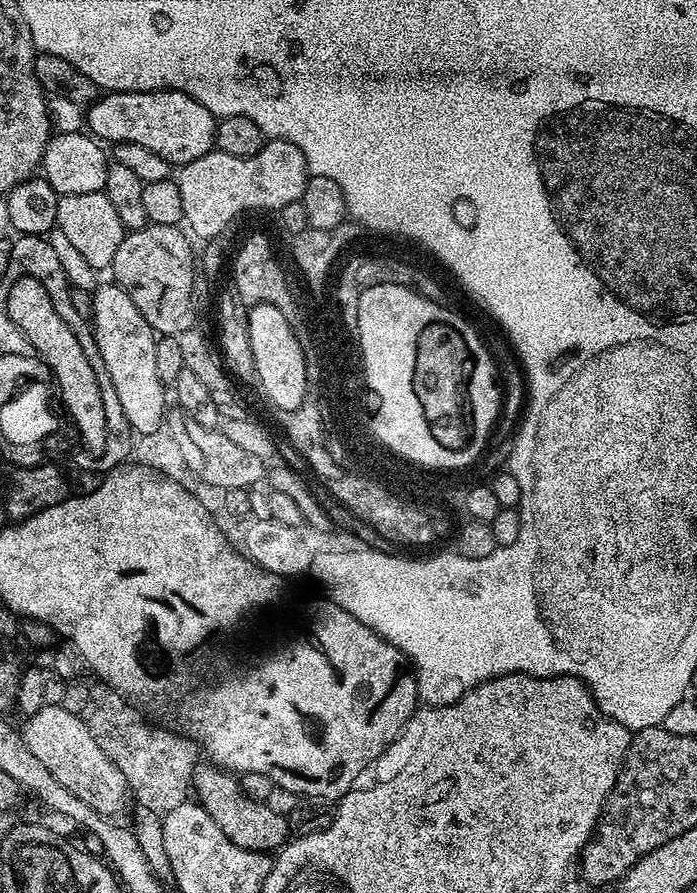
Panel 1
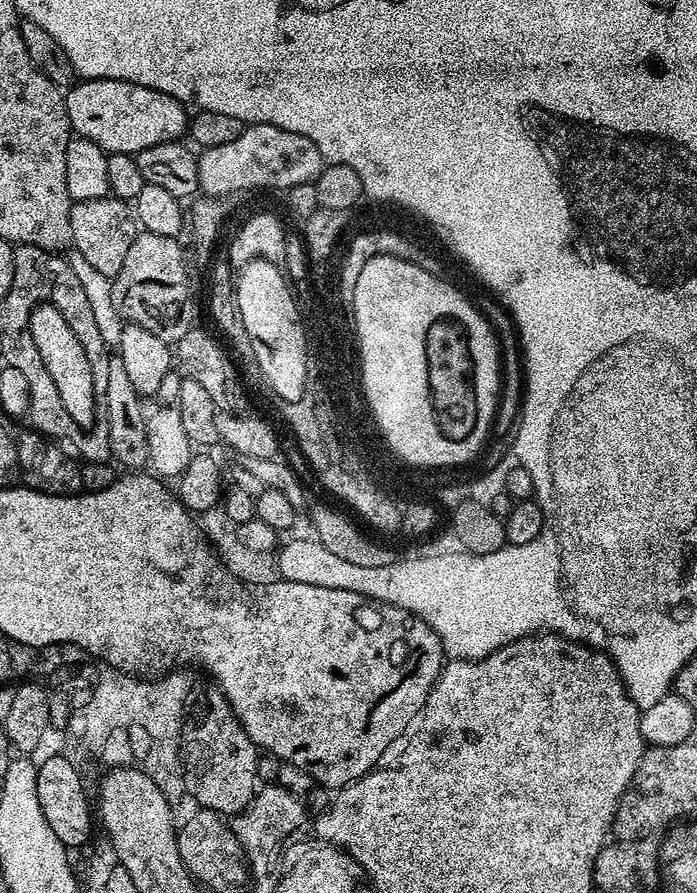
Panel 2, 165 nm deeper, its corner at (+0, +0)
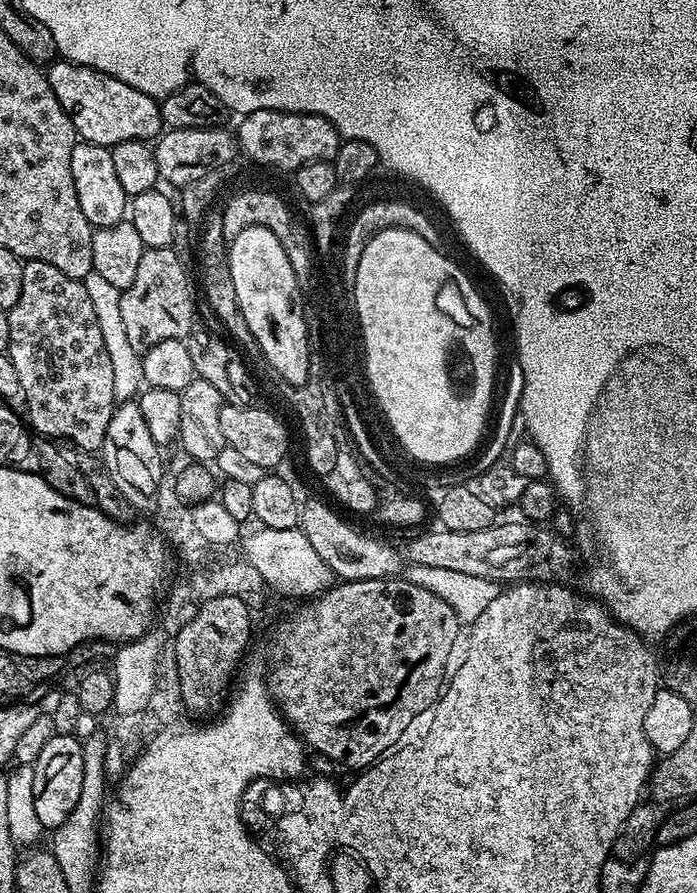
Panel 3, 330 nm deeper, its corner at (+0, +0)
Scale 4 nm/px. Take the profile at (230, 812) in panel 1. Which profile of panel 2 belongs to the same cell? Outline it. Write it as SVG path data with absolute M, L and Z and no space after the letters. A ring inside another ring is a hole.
M215 693L198 694L196 707L193 708L192 717L188 720L188 727L185 729L185 747L187 748L188 788L199 797L200 801L204 801L204 808L209 808L224 818L231 818L230 816L235 812L247 813L258 791L258 783L256 784L258 749L250 734L246 734L242 722L234 714L228 700L220 699L220 696Z

